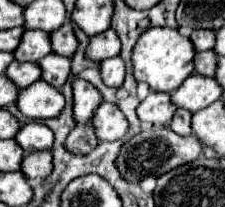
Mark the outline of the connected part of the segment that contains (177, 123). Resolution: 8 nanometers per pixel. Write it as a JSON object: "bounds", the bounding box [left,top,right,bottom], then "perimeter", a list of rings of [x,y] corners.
{"bounds":[171,108,191,136],"perimeter":[[[177,108],[175,116],[171,120],[171,130],[179,136],[189,136],[191,134],[191,112]]]}

